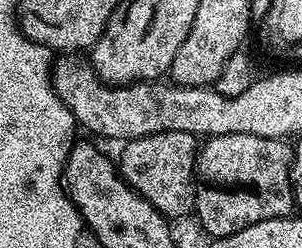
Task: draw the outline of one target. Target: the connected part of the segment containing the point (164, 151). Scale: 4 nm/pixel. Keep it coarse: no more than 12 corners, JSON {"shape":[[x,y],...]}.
{"shape":[[198,137],[128,141],[122,178],[167,218],[197,203]]}

